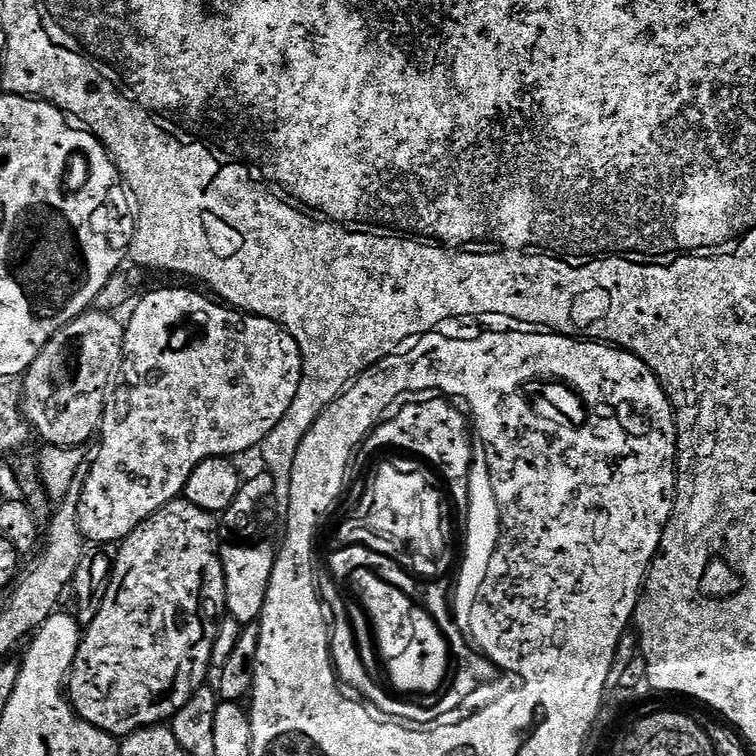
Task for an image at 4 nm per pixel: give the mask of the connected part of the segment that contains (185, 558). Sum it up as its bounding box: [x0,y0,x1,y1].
[66,498,226,738]

